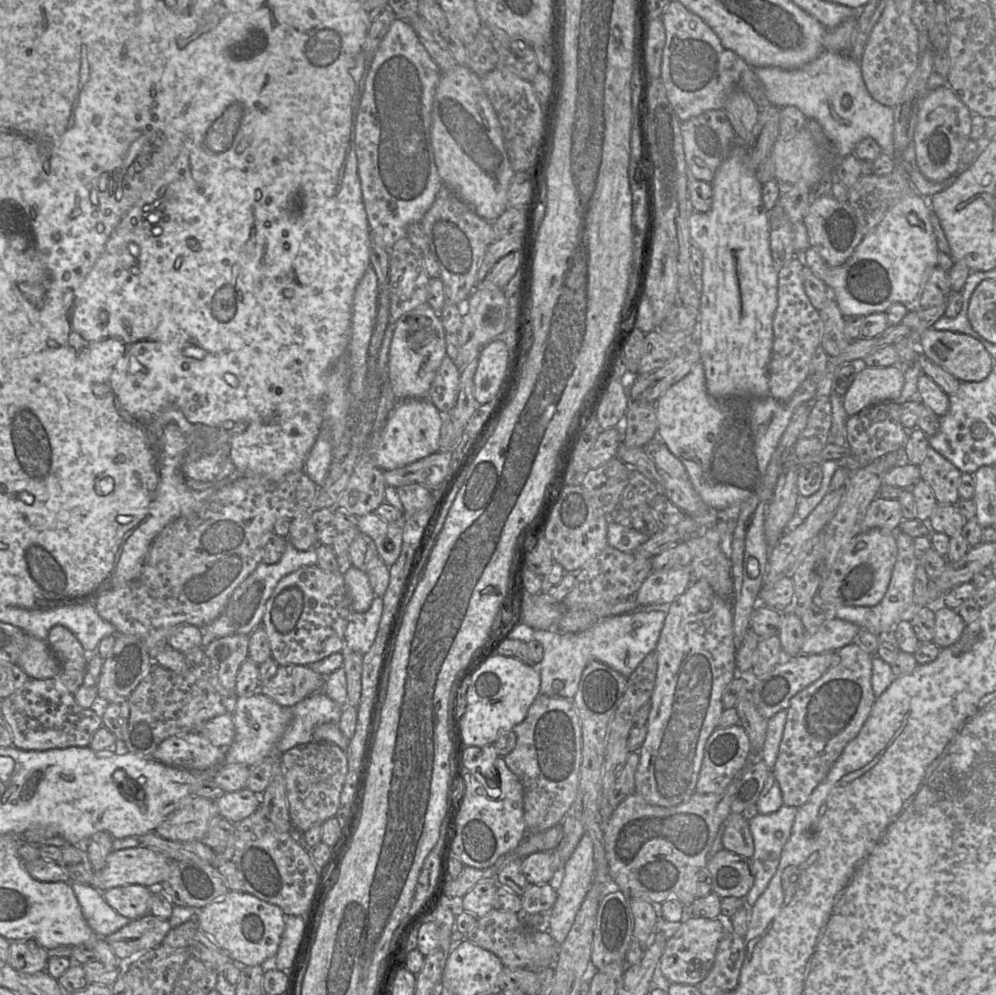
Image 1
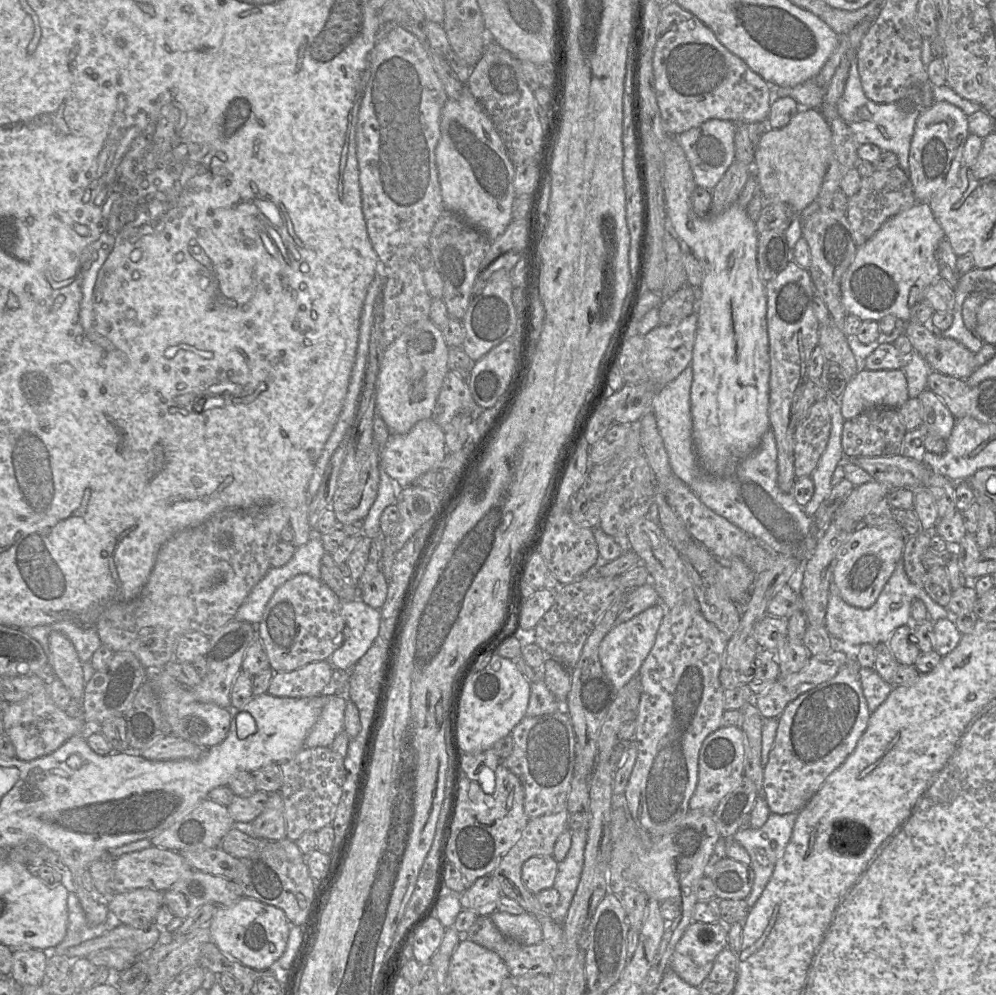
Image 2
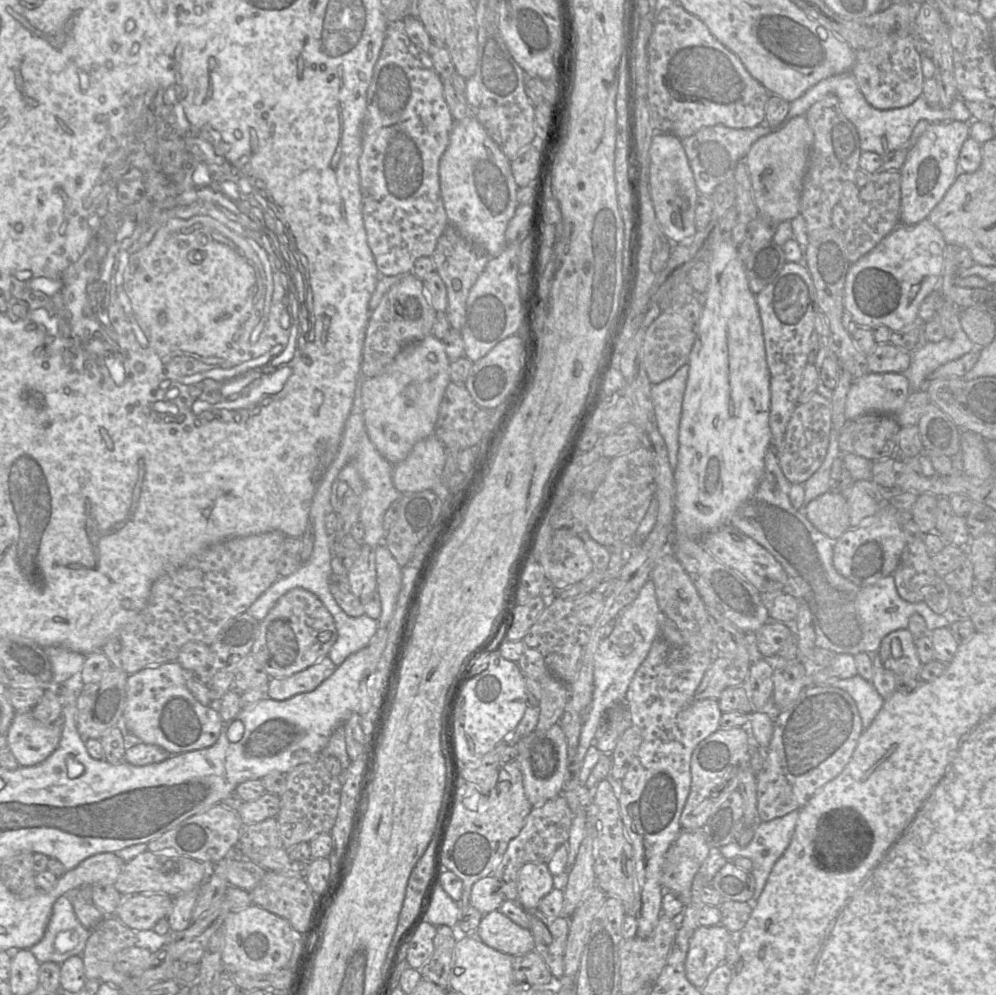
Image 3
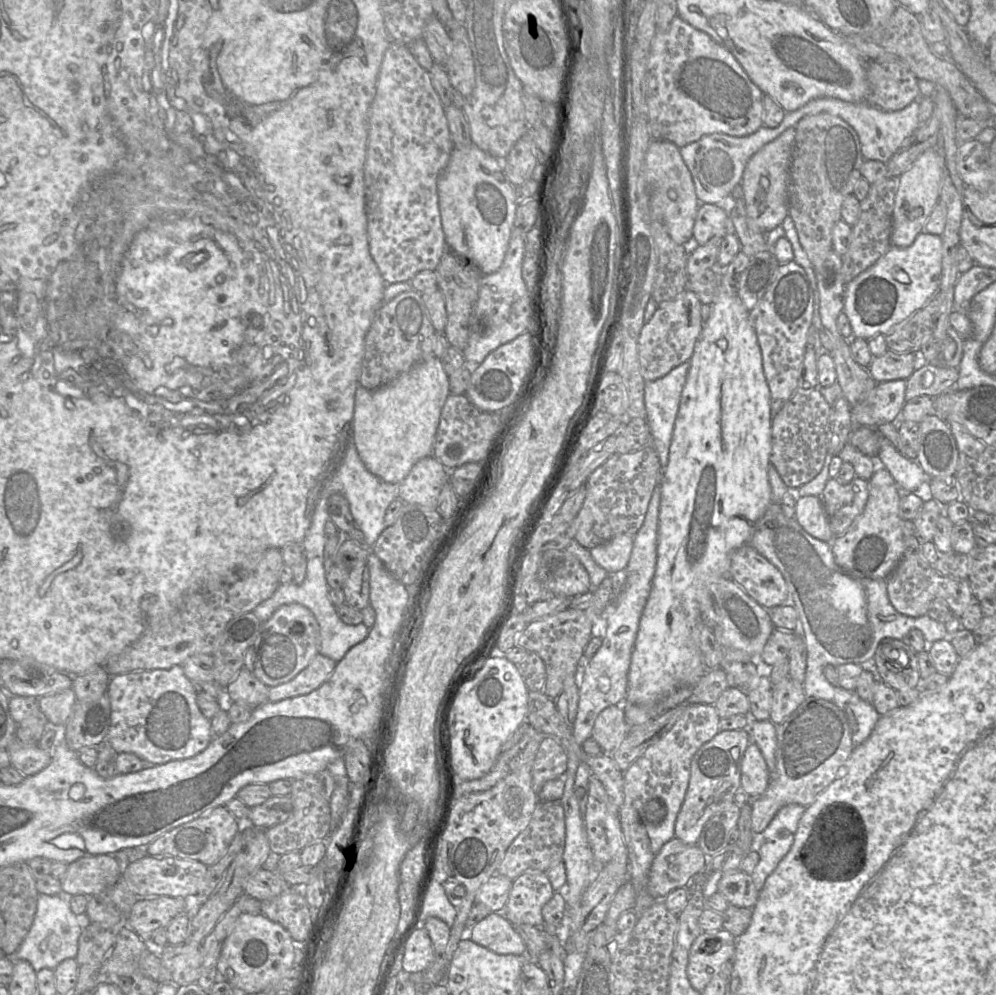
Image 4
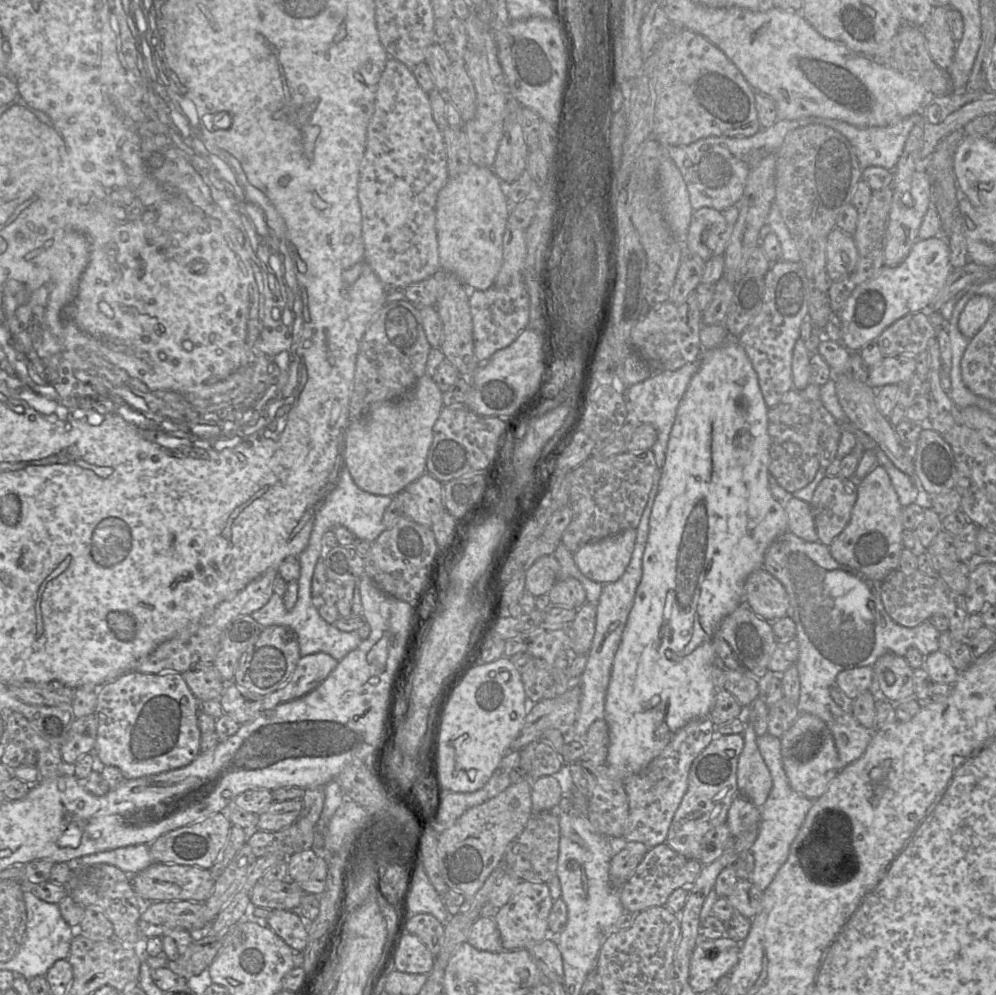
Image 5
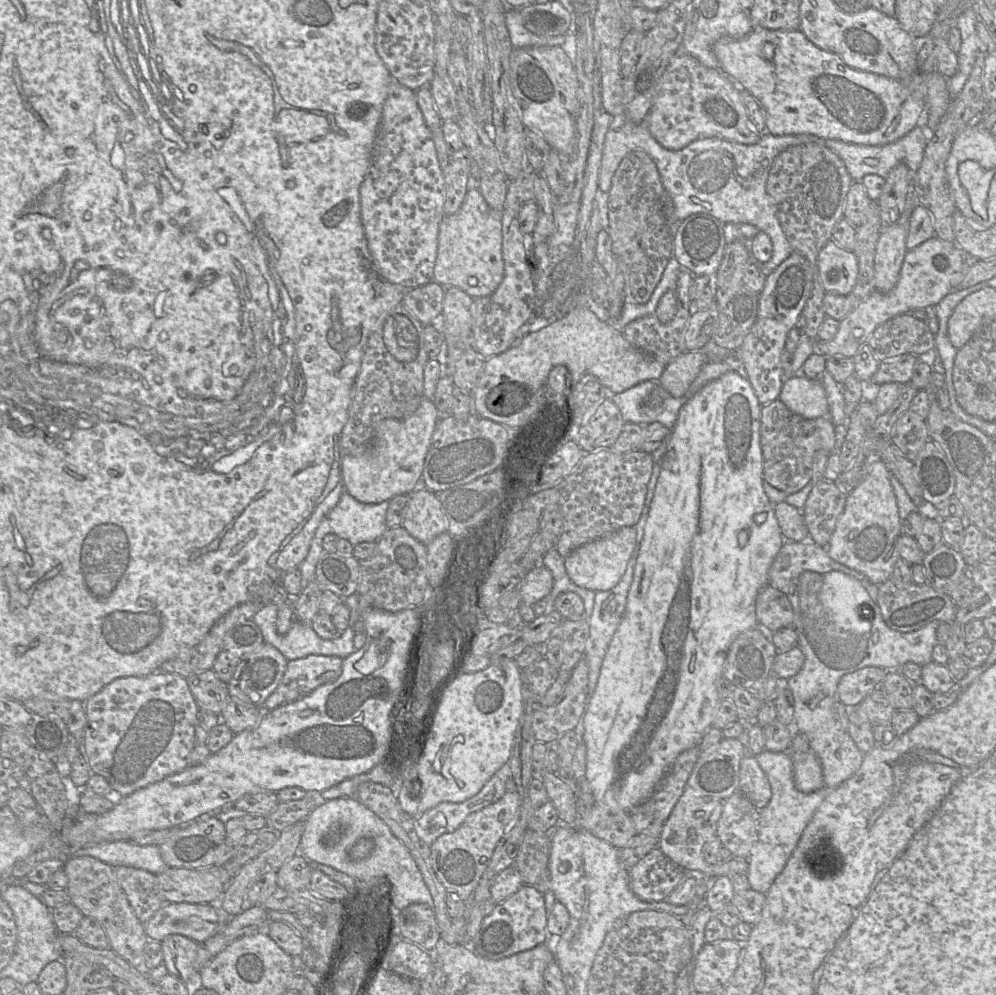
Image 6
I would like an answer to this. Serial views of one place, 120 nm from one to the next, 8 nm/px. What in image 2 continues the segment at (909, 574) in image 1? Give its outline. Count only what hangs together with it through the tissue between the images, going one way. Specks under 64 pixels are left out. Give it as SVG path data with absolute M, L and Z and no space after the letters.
M901 559L876 603L868 609L860 609L849 605L842 599L839 592L834 588L833 582L831 582L824 627L834 640L840 641L849 649L855 649L863 644L876 646L880 643L888 643L897 628L911 623L911 608L915 599L923 601L931 621L936 622L940 619L949 618L946 607L935 603L923 587L917 586L909 580Z

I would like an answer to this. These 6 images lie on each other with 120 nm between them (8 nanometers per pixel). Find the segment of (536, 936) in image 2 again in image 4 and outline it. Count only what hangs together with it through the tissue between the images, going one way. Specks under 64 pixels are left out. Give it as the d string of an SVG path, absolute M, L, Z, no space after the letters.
M504 909L503 911L491 912L472 928L469 928L467 937L473 942L498 954L527 954L527 949L521 936L515 930L514 926L504 917Z

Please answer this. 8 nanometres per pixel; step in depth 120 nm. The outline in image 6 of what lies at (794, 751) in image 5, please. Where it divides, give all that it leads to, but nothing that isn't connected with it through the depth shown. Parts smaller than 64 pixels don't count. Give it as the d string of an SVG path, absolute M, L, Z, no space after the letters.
M810 747L805 753L794 753L793 774L795 786L804 793L811 793L824 787L822 766Z

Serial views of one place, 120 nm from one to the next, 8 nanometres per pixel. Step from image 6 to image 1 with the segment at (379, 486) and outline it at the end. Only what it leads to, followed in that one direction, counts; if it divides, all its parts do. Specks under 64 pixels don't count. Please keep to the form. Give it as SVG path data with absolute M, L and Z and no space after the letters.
M428 303L410 310L396 322L389 348L387 374L397 400L428 397L432 381L446 356L445 336L439 314Z

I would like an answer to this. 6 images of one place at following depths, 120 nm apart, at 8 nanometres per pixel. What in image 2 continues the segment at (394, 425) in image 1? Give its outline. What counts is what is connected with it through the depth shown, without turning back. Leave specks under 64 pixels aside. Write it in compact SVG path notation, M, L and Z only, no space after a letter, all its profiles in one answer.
M433 418L417 422L405 434L390 434L380 453L381 465L398 488L412 485L424 473L438 465L447 454L445 434Z

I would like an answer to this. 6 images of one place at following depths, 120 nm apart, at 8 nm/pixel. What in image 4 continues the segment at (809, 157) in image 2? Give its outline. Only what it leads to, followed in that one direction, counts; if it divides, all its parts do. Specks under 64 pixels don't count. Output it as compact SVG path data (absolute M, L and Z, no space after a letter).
M794 127L786 129L756 152L746 164L740 185L746 206L748 226L752 231L767 234L780 226L788 216L787 189L794 137Z

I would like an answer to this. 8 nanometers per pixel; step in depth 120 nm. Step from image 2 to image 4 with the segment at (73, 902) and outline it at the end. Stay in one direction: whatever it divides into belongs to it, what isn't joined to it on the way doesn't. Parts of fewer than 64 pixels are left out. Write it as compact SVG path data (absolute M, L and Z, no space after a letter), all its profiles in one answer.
M63 893L58 895L39 894L37 909L32 925L20 947L7 957L14 963L18 960L28 961L37 972L43 968L54 970L63 960L75 958L78 952L78 940L90 922L85 914L77 916L69 906L69 900Z

